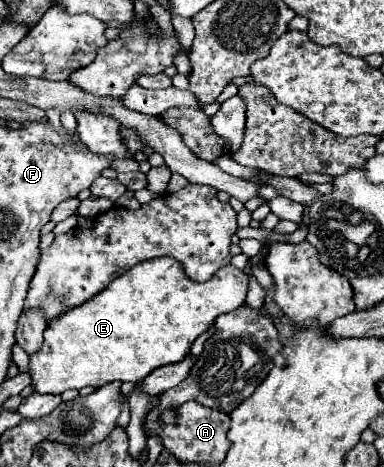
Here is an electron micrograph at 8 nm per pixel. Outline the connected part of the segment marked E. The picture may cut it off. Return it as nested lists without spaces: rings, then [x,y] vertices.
[[[174,258],[140,262],[114,278],[94,300],[70,308],[58,320],[48,320],[42,348],[30,354],[32,388],[40,394],[62,394],[68,388],[100,388],[114,380],[138,384],[154,368],[180,362],[196,336],[220,314],[244,304],[246,290],[246,272],[232,266],[200,284],[190,280]]]

